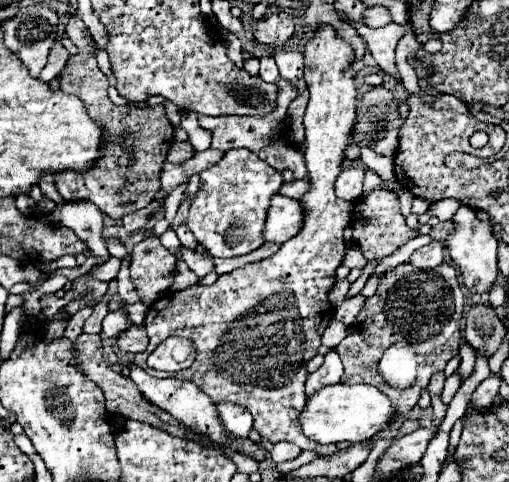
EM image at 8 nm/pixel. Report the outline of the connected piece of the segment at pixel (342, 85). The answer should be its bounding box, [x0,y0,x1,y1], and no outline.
[134,24,356,456]

